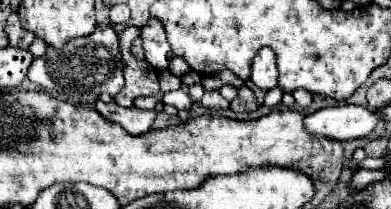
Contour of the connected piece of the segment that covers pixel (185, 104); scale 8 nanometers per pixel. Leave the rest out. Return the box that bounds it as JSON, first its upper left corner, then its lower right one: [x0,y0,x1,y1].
[162,90,192,112]

